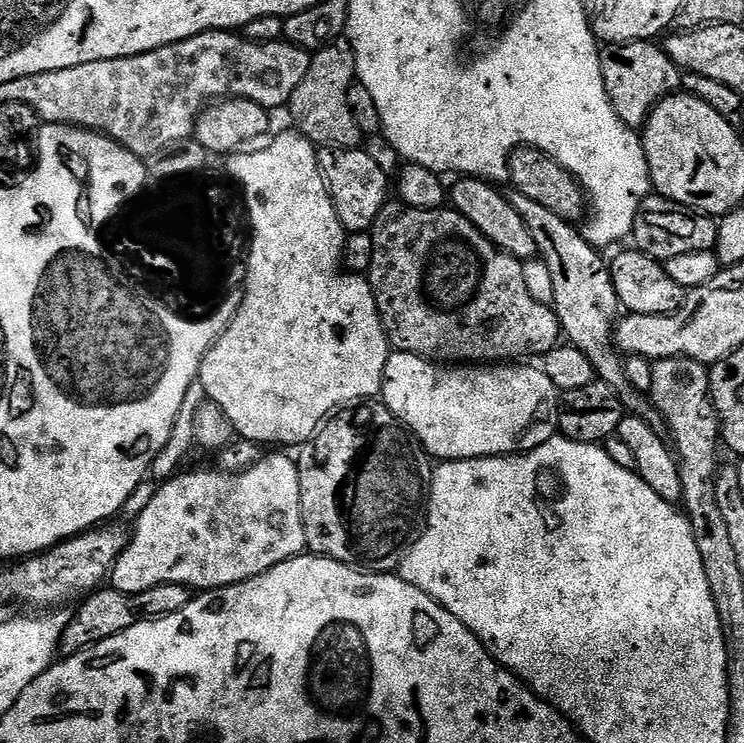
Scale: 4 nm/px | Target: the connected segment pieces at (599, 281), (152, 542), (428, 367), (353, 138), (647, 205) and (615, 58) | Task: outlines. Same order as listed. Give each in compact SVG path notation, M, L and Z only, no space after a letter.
M511 189L507 197L533 235L537 255L544 261L550 278L554 281L552 308L559 319L565 339L590 359L597 379L615 390L631 415L641 417L651 428L661 431L665 427L664 419L655 405L630 384L626 378L623 357L615 347L615 325L620 307L609 263L603 260L603 255L573 223L558 217L552 210L546 209L546 206L531 201L526 195L519 194L516 189Z
M265 455L254 466L250 466L244 472L184 472L173 480L161 483L154 494L154 502L142 510L140 516L135 517L134 527L131 529L132 540L126 546L126 550L118 558L118 562L112 567L110 577L111 587L119 592L145 592L154 586L163 584L184 584L193 590L211 590L225 588L231 584L241 584L243 580L249 580L260 576L263 572L269 572L274 566L278 566L287 560L293 560L305 551L304 523L302 522L302 510L300 509L300 469L297 461L288 456Z
M393 351L384 371L382 403L419 441L429 457L437 461L523 454L557 435L560 422L560 392L554 382L546 378L543 367L527 368L526 365L524 362L496 362L491 366L449 366L444 362Z
M341 38L330 42L325 48L315 49L310 70L306 70L306 78L294 90L291 100L286 105L286 112L292 115L295 131L305 136L317 146L325 148L360 148L362 137L358 130L358 122L354 122L354 114L350 114L348 105L348 91L350 86L357 83L356 79L356 55L352 49L352 44L347 38Z
M653 194L647 196L634 218L634 226L630 237L635 251L645 252L650 258L666 261L678 258L678 254L694 254L695 252L710 252L716 247L718 230L717 221L713 217L705 216L702 212L695 212L693 208L682 206L665 196Z
M631 40L625 44L604 44L600 48L602 82L614 106L614 114L633 130L643 129L648 115L659 100L673 95L681 87L682 72L668 57L659 43L650 40Z

